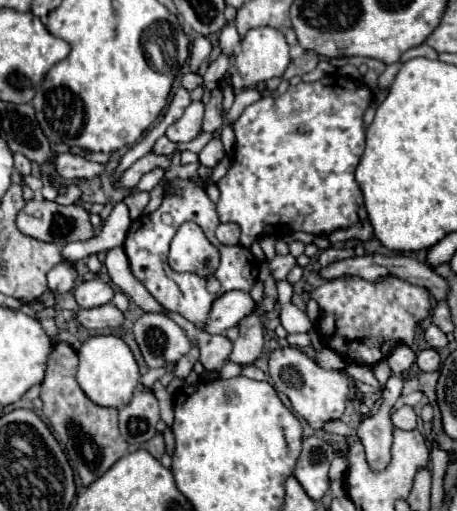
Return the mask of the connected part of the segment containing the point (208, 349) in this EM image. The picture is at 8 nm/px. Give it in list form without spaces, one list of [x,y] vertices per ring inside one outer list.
[[[194,329],[190,333],[190,339],[200,349],[200,363],[206,371],[220,373],[220,378],[230,379],[241,375],[242,367],[228,361],[228,355],[232,351],[232,343],[226,339],[226,335],[210,335],[206,331]]]

